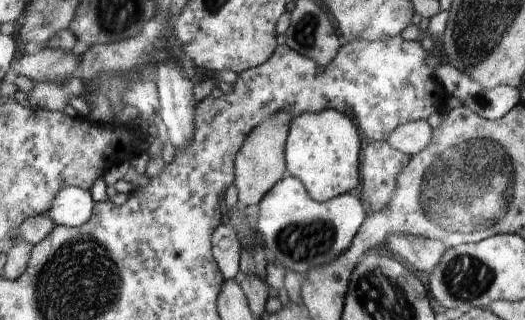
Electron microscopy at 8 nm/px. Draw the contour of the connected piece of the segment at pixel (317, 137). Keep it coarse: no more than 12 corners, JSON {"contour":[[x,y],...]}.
{"contour":[[333,108],[293,117],[287,174],[316,202],[353,191],[361,141]]}

